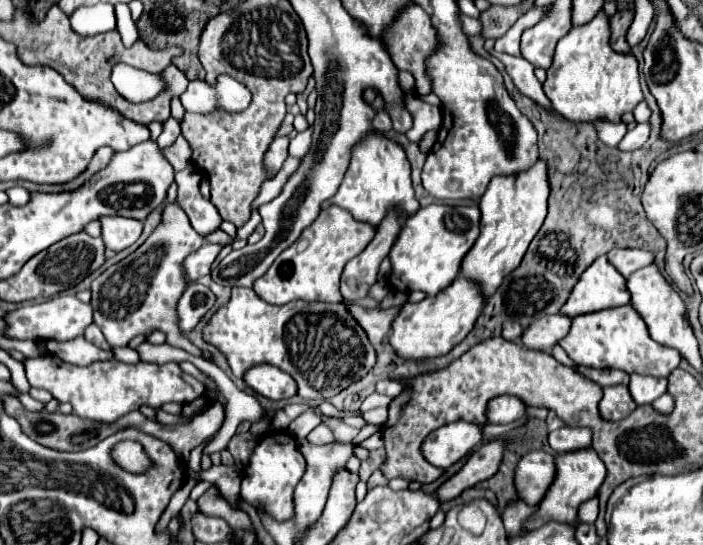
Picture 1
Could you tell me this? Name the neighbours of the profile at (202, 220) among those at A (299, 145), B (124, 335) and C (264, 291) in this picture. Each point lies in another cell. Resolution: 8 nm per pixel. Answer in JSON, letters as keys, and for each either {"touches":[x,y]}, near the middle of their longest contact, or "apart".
{"A":"apart","B":{"touches":[188,220]},"C":"apart"}

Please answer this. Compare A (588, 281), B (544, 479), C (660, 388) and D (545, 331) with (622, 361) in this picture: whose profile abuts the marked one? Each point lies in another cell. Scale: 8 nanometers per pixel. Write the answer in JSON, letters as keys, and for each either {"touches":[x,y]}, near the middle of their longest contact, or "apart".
{"A":{"touches":[600,310]},"B":"apart","C":{"touches":[648,375]},"D":{"touches":[567,332]}}

